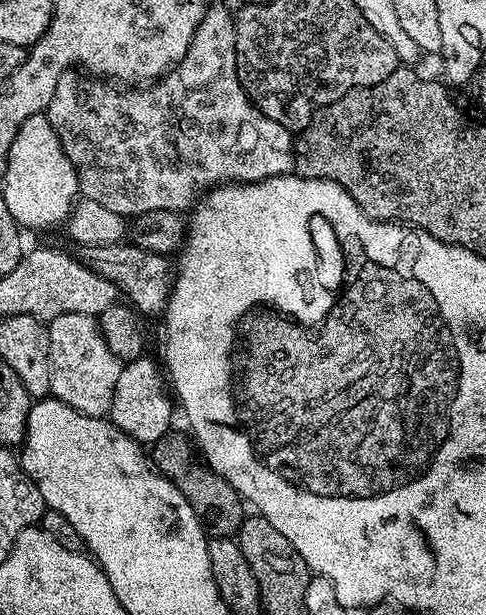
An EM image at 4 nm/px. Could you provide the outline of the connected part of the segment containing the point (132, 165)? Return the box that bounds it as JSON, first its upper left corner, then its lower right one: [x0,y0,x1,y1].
[45,20,292,216]

